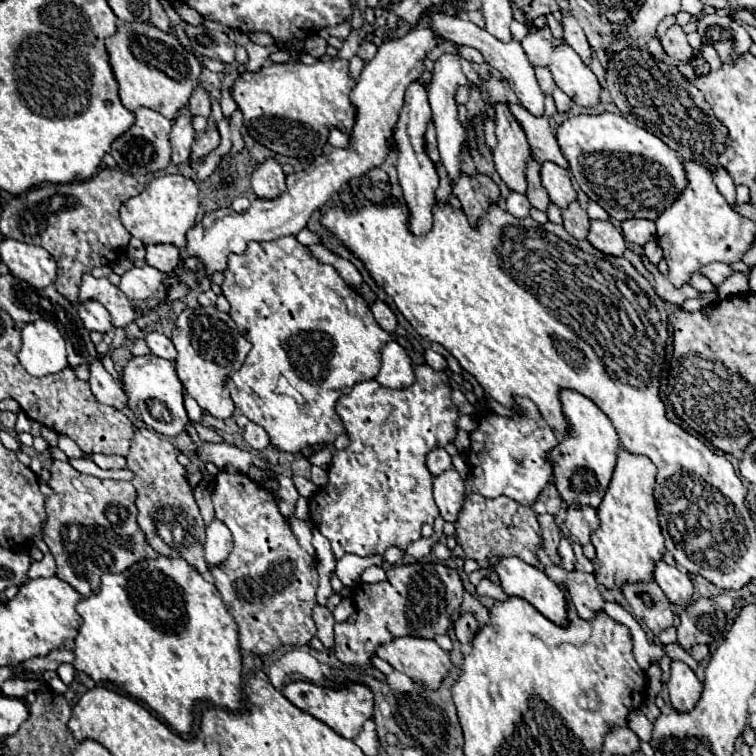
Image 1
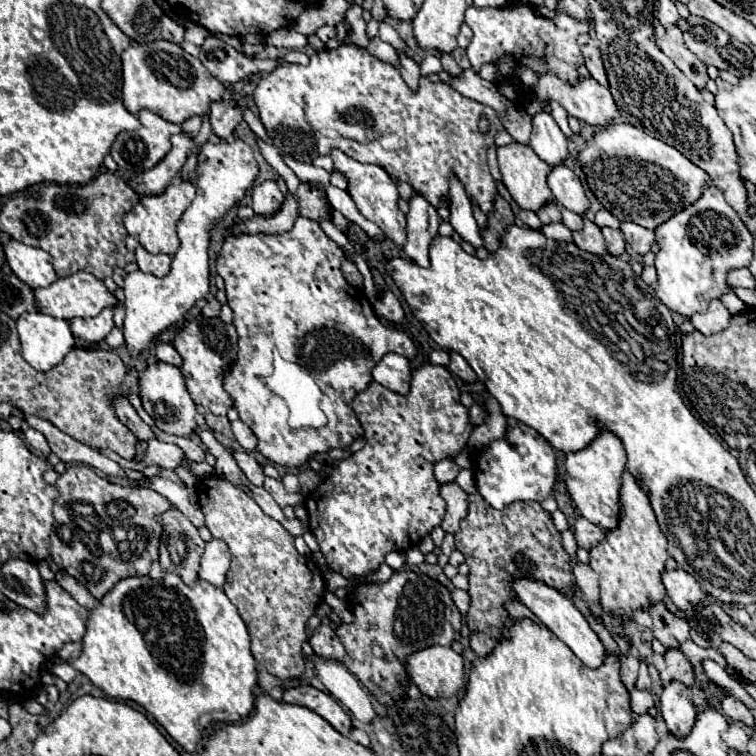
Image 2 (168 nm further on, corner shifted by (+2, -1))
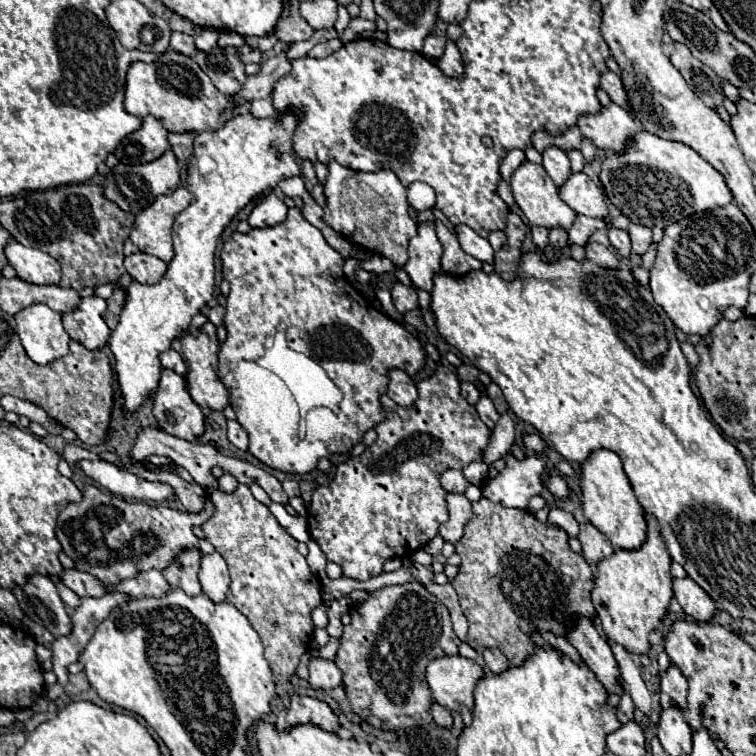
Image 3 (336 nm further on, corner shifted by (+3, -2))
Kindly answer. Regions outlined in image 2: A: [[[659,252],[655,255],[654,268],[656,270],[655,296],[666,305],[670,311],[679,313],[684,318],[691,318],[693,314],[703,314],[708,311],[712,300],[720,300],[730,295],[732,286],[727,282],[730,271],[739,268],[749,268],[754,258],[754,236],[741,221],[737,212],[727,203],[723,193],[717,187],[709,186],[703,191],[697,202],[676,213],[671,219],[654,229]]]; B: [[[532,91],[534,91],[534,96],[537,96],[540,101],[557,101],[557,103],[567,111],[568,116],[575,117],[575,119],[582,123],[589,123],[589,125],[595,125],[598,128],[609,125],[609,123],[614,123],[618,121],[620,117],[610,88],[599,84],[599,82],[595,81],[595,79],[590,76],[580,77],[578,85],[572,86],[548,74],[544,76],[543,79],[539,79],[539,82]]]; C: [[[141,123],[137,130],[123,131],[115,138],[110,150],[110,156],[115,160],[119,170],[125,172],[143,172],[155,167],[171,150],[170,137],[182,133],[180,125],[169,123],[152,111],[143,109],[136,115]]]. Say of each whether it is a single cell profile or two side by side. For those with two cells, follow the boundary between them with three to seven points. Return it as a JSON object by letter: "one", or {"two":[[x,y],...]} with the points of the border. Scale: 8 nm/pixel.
{"A":"one","B":"one","C":"one"}

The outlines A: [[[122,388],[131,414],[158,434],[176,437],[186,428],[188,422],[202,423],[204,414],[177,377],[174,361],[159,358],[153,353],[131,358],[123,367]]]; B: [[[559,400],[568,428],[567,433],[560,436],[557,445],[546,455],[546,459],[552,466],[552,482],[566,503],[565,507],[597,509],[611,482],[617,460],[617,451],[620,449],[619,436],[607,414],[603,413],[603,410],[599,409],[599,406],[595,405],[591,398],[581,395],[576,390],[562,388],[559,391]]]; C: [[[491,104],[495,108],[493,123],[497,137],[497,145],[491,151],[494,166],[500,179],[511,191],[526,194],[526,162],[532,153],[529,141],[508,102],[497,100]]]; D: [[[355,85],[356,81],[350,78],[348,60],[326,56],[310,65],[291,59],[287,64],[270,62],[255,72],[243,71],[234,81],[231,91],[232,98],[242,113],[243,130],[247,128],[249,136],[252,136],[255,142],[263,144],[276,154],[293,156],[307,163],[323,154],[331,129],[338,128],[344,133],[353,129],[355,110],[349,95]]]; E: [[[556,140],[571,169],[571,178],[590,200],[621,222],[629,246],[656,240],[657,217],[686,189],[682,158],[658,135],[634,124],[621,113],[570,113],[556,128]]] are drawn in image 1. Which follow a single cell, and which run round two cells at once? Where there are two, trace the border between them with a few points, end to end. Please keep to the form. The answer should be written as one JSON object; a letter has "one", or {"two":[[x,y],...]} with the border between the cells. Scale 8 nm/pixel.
{"A":{"two":[[184,390],[182,402],[190,421]]},"B":"one","C":"one","D":"one","E":{"two":[[655,221],[645,217],[631,217],[621,222]]}}

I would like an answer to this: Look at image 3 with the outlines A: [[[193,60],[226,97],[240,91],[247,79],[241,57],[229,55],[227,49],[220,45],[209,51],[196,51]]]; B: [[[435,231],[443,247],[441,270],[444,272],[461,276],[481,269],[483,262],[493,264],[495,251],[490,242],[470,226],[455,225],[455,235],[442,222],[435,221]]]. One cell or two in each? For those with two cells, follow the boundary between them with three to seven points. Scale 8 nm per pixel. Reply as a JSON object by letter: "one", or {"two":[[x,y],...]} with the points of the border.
{"A":"one","B":{"two":[[456,235],[459,245],[482,263]]}}

